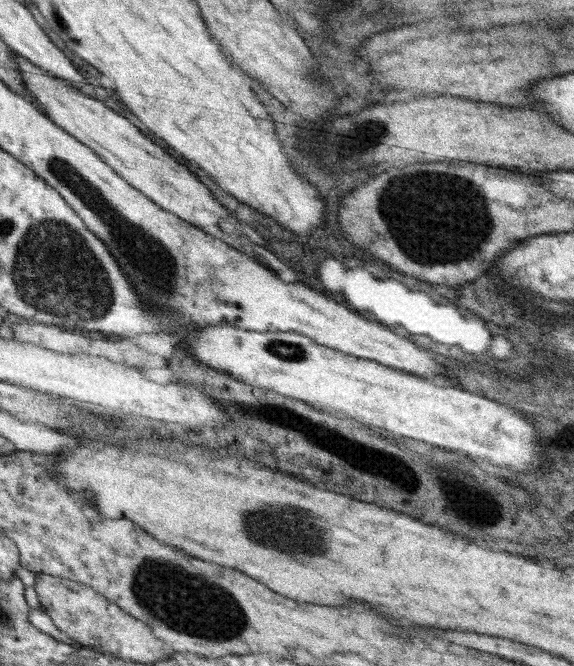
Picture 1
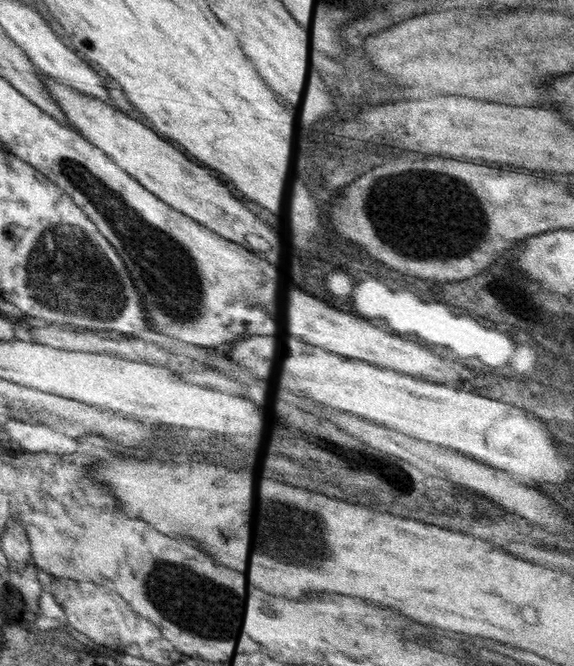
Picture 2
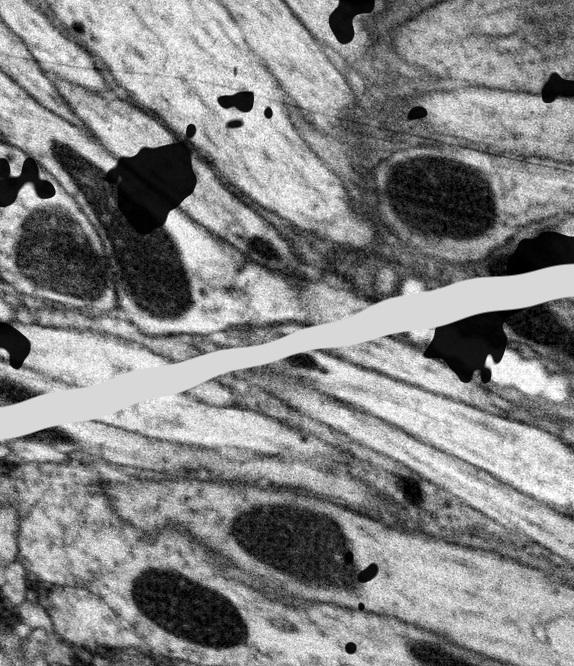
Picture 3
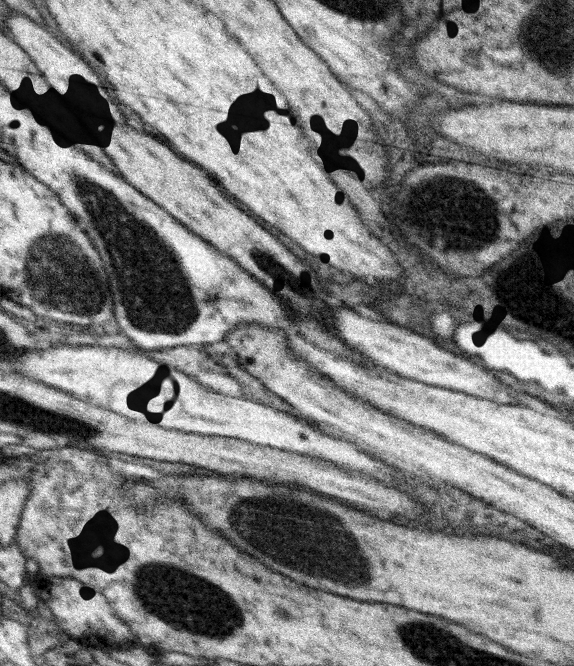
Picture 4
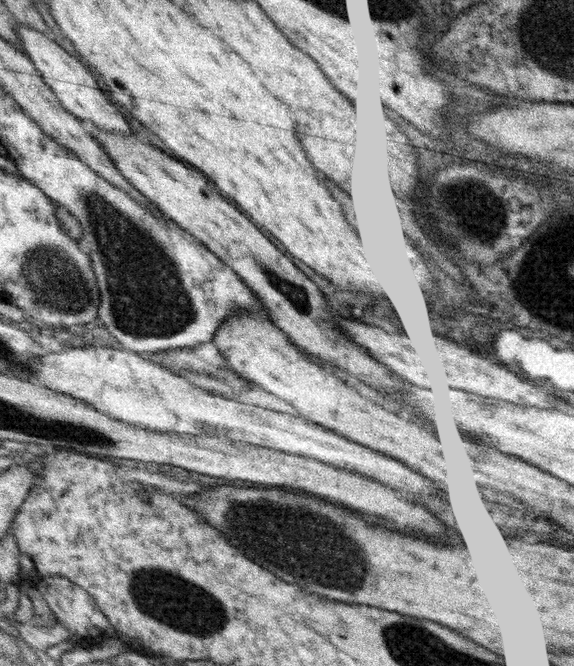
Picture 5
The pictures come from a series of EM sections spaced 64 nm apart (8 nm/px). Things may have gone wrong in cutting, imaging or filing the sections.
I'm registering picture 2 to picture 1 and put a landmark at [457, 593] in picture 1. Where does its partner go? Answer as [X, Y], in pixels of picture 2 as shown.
[447, 591]

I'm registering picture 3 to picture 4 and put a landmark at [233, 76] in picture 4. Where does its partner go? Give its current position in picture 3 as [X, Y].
[227, 48]

